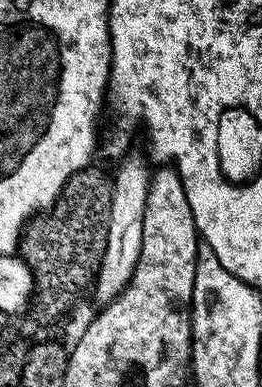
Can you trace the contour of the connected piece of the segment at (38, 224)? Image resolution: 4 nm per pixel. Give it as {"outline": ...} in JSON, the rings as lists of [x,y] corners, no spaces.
{"outline":[[[87,166],[72,174],[49,215],[31,219],[22,234],[20,255],[32,270],[34,279],[32,308],[46,320],[65,314],[78,291],[95,277],[96,267],[106,249],[114,185],[109,175],[105,176],[94,167]]]}

